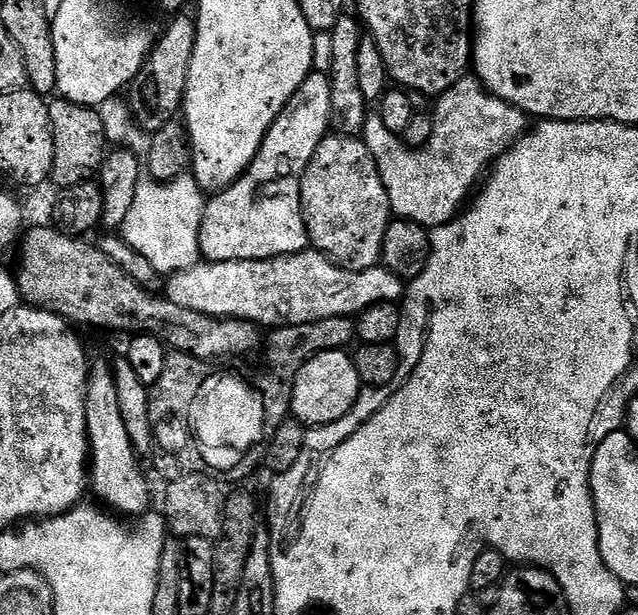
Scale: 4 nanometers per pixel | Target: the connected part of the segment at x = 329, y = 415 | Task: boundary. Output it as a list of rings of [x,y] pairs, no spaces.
[[[342,349],[318,353],[301,367],[293,382],[291,396],[291,417],[304,427],[333,423],[333,419],[341,419],[353,403],[357,403],[361,390],[361,382],[357,375],[354,356]]]

